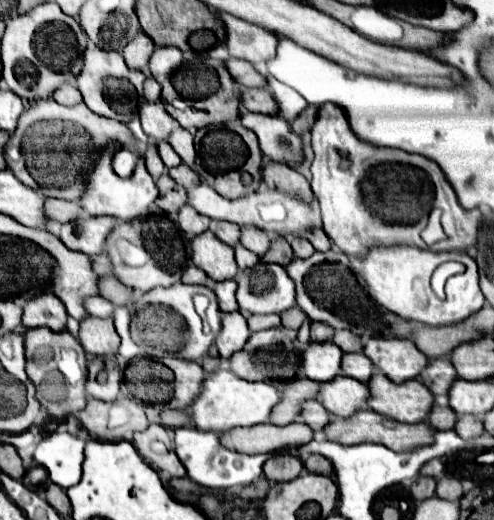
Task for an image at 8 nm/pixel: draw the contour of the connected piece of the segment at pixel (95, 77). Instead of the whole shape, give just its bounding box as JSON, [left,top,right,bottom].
[76,46,146,120]

